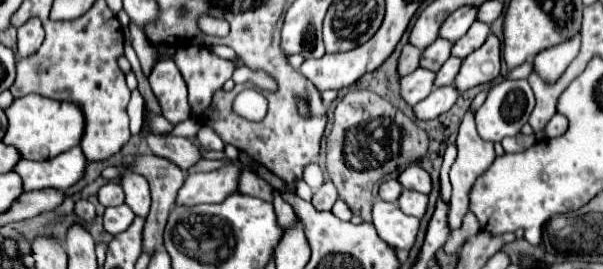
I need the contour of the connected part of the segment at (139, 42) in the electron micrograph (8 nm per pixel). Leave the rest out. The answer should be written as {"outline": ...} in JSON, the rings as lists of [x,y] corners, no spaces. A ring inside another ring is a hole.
{"outline":[[[130,25],[130,29],[132,29],[132,39],[134,39],[134,51],[138,53],[138,59],[140,59],[140,63],[142,63],[142,71],[144,71],[144,75],[148,75],[150,71],[152,71],[152,65],[154,65],[154,61],[156,61],[156,57],[152,57],[152,49],[150,49],[150,45],[146,43],[146,37],[144,37],[144,33],[140,33],[140,29],[136,29],[136,25]]]}

